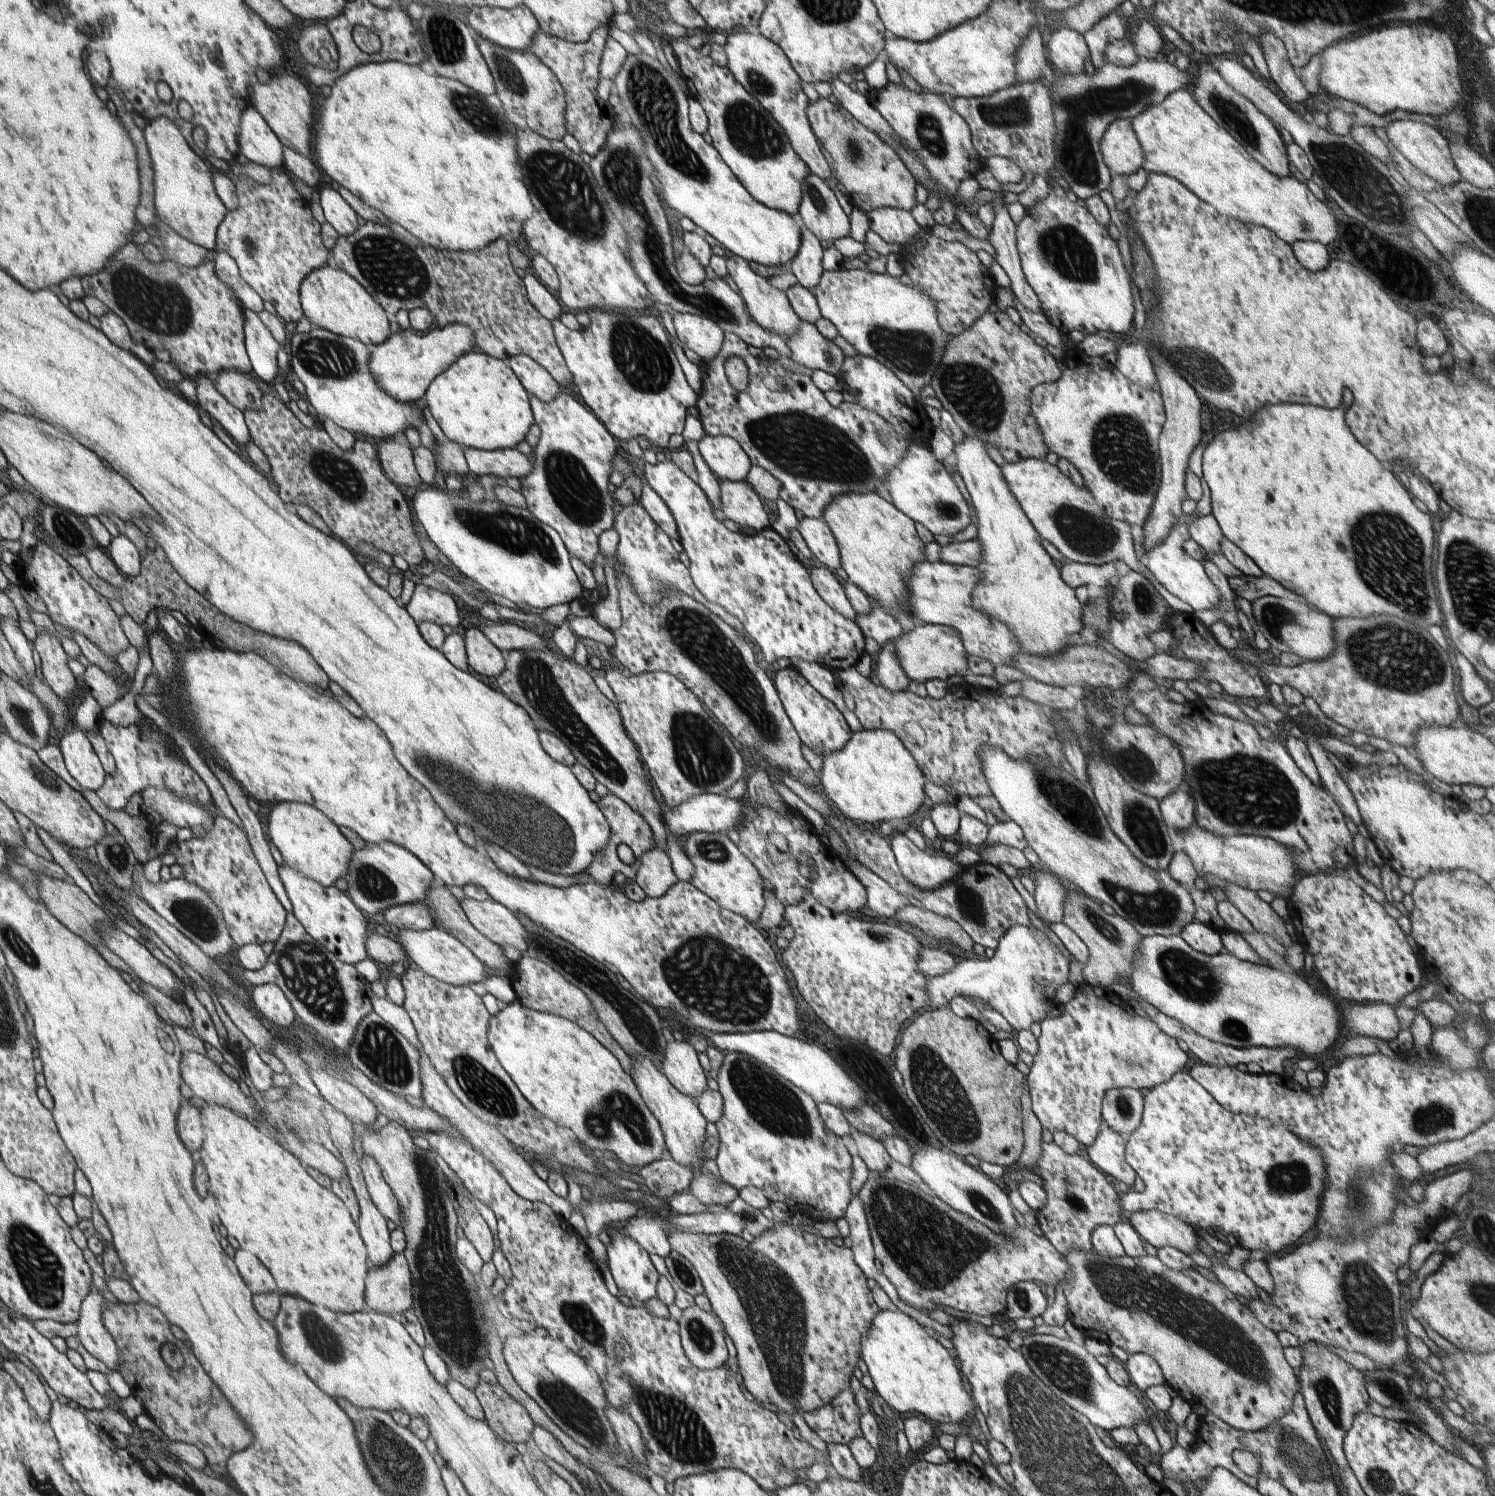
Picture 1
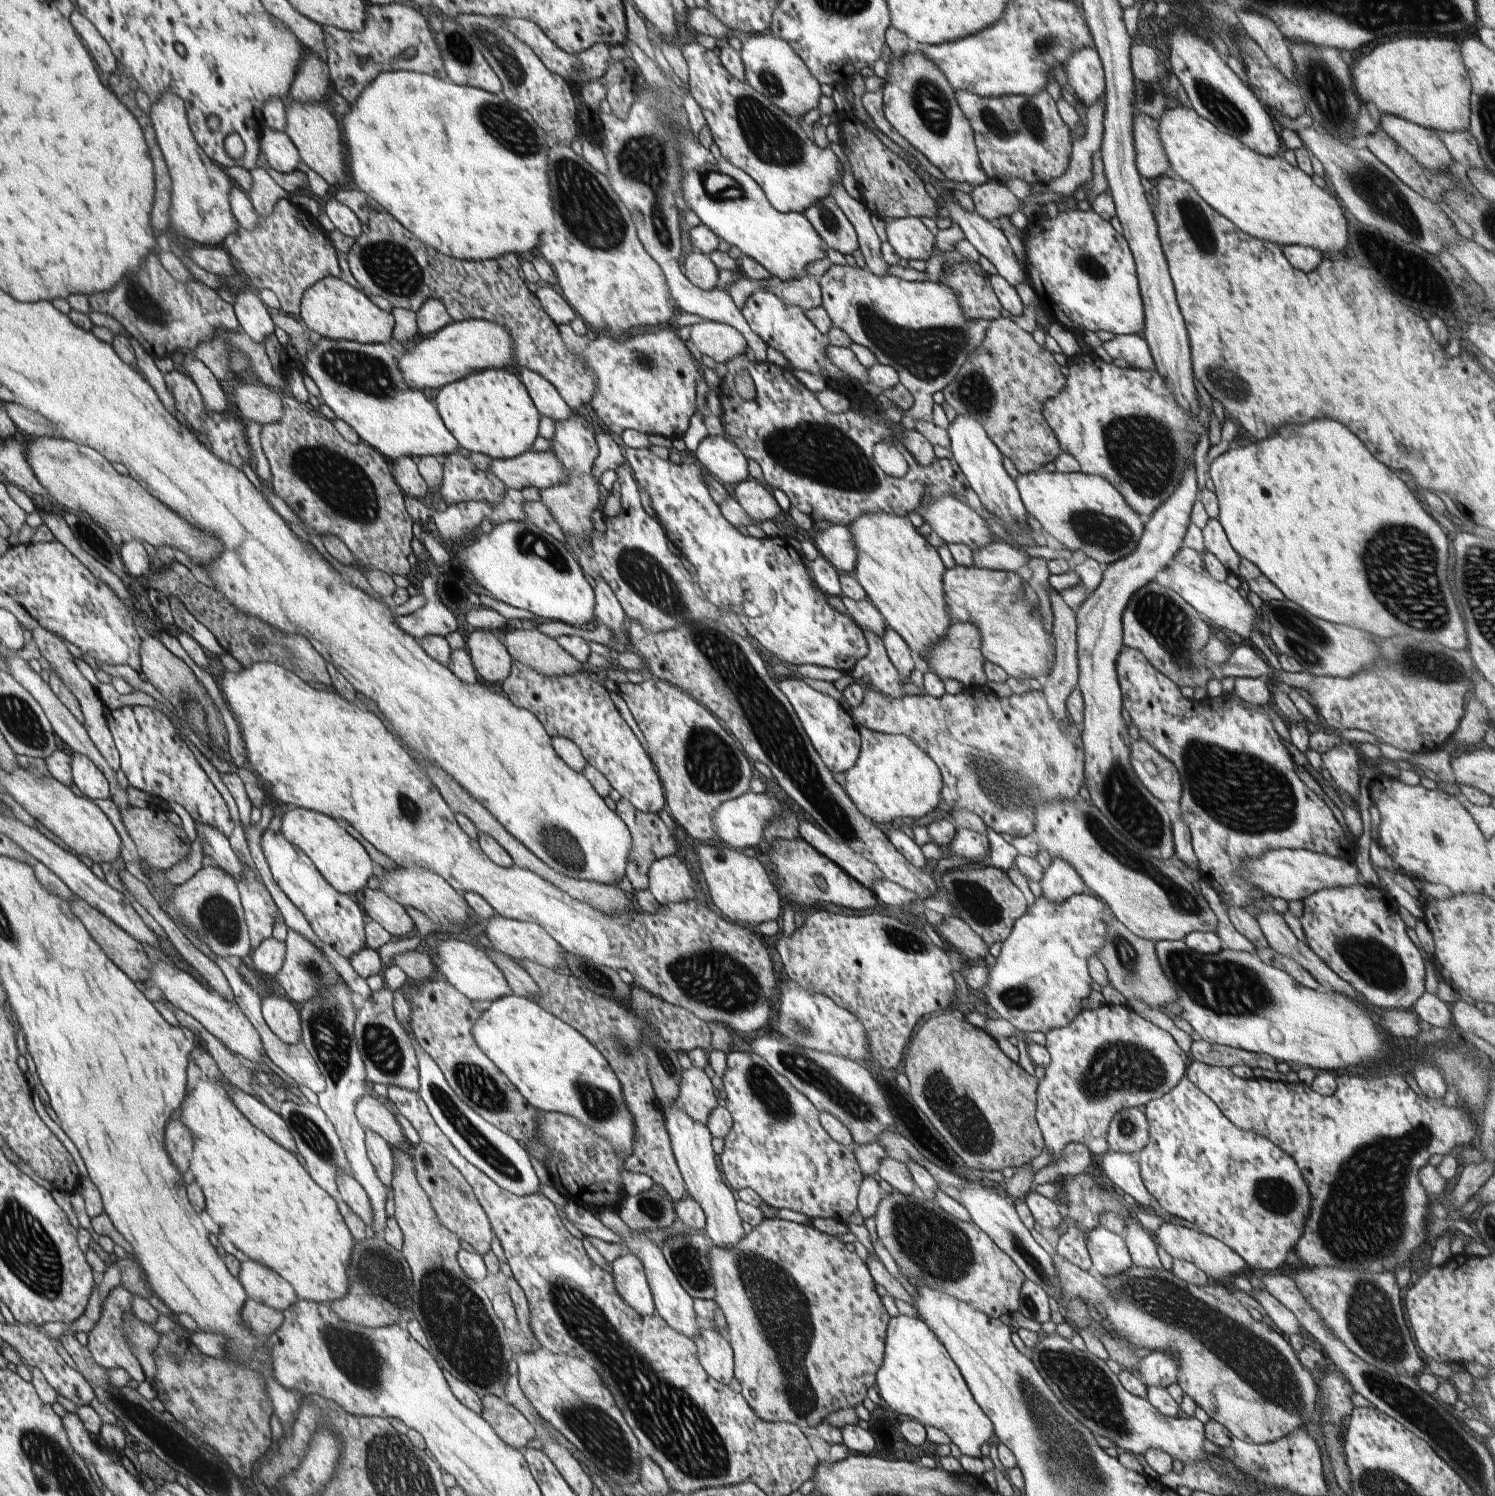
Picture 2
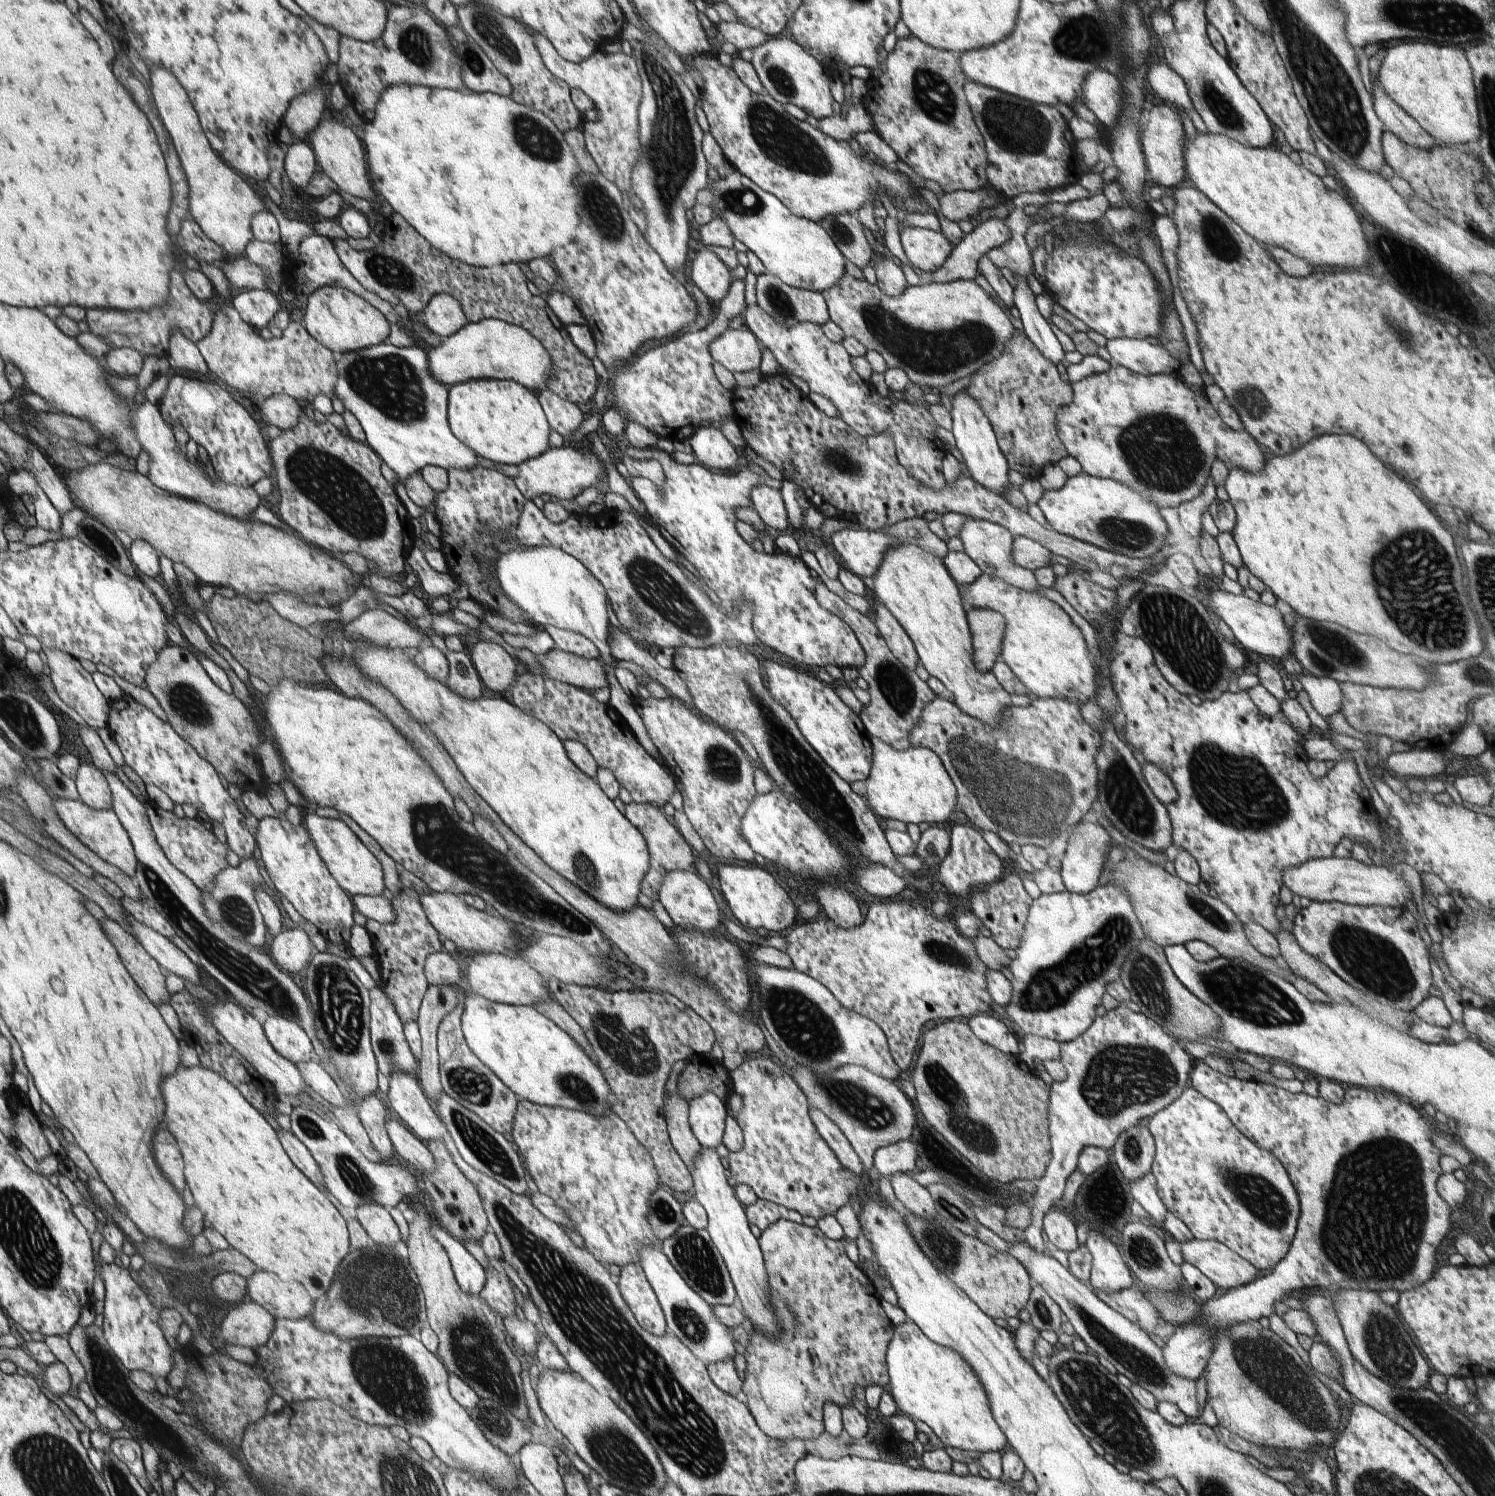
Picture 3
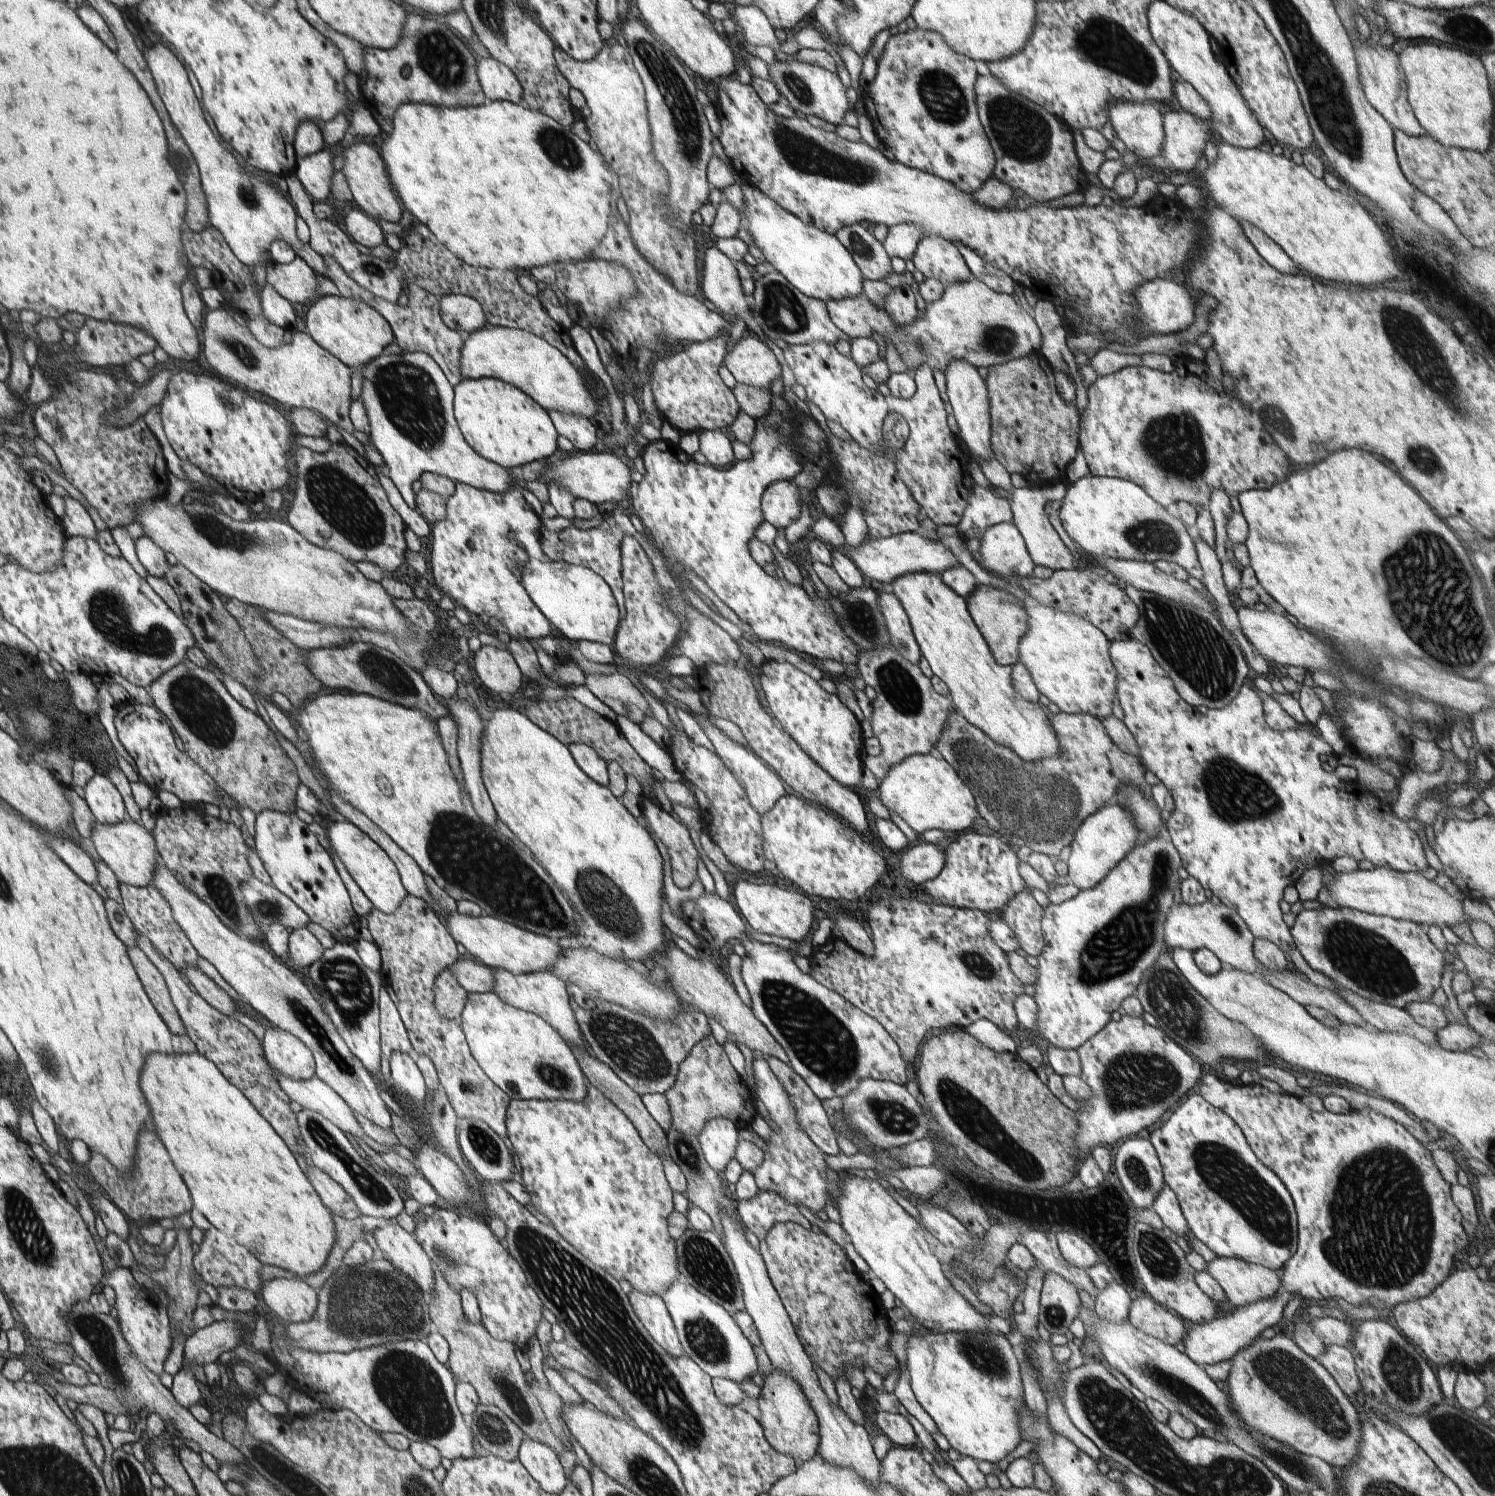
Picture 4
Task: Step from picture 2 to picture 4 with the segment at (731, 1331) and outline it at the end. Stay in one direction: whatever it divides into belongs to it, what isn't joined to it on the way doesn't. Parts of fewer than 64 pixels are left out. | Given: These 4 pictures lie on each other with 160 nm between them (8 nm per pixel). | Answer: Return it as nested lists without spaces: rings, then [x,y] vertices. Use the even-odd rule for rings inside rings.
[[[793,1222],[778,1223],[767,1232],[766,1238],[761,1241],[759,1252],[764,1259],[770,1280],[773,1282],[774,1288],[777,1290],[778,1296],[783,1302],[787,1313],[791,1318],[792,1324],[795,1326],[799,1339],[801,1340],[805,1351],[808,1353],[808,1356],[811,1358],[811,1362],[814,1366],[818,1363],[818,1366],[822,1368],[822,1370],[825,1370],[834,1381],[838,1377],[845,1378],[845,1366],[848,1363],[852,1363],[853,1365],[860,1367],[862,1370],[864,1364],[868,1364],[874,1372],[877,1372],[883,1378],[898,1368],[898,1359],[894,1356],[893,1350],[890,1350],[889,1347],[889,1340],[893,1335],[893,1332],[888,1324],[888,1320],[886,1318],[887,1310],[881,1303],[880,1295],[872,1289],[869,1282],[863,1280],[863,1276],[856,1271],[854,1265],[852,1265],[852,1262],[846,1256],[845,1251],[842,1250],[836,1242],[832,1241],[828,1235],[824,1234],[824,1232],[822,1234],[814,1233],[811,1229],[804,1228],[802,1225]],[[775,1367],[770,1376],[764,1376],[758,1382],[761,1388],[758,1399],[761,1417],[758,1422],[770,1446],[779,1453],[791,1456],[798,1467],[818,1456],[819,1420],[798,1383]]]

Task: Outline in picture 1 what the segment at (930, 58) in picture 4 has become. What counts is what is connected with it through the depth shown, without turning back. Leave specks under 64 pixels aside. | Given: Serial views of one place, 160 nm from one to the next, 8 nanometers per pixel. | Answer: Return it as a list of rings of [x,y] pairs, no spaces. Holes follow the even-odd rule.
[[[888,81],[888,84],[880,90],[870,88],[867,94],[870,104],[880,112],[891,124],[894,132],[903,140],[903,145],[910,147],[924,161],[928,172],[935,180],[941,191],[944,191],[950,198],[956,196],[957,186],[962,180],[974,177],[980,168],[979,154],[971,141],[971,130],[968,123],[951,106],[948,96],[936,94],[932,91],[915,92],[906,87],[906,85],[897,85]]]

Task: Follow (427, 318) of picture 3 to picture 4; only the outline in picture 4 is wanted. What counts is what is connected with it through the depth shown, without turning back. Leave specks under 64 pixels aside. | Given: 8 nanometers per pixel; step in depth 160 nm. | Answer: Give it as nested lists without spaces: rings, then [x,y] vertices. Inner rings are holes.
[[[447,295],[439,299],[443,321],[452,330],[470,334],[488,326],[484,309],[468,295]]]

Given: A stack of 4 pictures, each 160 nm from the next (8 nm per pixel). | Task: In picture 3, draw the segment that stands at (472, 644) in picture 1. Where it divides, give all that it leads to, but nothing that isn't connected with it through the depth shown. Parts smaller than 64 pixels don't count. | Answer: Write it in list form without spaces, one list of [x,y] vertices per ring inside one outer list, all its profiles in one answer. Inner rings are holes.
[[[482,641],[472,648],[471,659],[483,684],[494,692],[504,692],[516,678],[516,662],[494,641]]]

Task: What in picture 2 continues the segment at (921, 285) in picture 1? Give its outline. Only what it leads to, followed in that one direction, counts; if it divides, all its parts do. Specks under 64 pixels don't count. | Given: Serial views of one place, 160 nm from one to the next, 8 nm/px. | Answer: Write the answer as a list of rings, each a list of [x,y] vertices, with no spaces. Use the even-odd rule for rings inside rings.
[[[964,260],[942,266],[939,281],[946,284],[958,298],[958,304],[968,320],[1001,318],[1002,306],[978,262]]]

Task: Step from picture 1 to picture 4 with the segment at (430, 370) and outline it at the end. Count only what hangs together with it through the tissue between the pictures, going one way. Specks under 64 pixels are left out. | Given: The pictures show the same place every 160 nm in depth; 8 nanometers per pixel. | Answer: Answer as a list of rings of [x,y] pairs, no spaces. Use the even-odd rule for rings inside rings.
[[[485,326],[465,334],[465,346],[461,351],[461,377],[464,379],[495,378],[512,383],[531,395],[546,410],[576,415],[585,419],[601,421],[599,405],[594,398],[595,385],[587,383],[581,370],[547,340],[527,330]]]

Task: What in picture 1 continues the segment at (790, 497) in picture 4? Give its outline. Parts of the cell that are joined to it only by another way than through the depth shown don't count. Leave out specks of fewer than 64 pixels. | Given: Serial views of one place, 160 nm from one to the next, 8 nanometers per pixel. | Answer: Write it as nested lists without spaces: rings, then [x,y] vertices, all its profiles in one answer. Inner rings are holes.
[[[721,481],[721,510],[730,520],[757,531],[771,527],[760,497],[748,481]]]

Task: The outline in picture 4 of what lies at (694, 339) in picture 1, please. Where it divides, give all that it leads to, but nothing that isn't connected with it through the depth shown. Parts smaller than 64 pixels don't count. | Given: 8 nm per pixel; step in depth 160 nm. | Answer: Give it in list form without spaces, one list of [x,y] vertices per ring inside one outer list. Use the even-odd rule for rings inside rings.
[[[746,333],[734,346],[732,352],[727,353],[723,365],[730,370],[738,383],[756,387],[763,391],[770,391],[770,386],[776,378],[782,377],[782,366],[774,352],[761,342],[753,333]]]

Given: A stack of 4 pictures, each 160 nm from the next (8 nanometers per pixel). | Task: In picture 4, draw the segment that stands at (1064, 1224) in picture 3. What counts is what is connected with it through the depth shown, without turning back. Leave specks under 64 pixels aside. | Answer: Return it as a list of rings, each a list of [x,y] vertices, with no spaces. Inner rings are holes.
[[[1059,1232],[1056,1234],[1056,1238],[1059,1251],[1069,1265],[1087,1271],[1099,1263],[1100,1258],[1094,1252],[1094,1248],[1088,1242],[1084,1242],[1077,1234]]]

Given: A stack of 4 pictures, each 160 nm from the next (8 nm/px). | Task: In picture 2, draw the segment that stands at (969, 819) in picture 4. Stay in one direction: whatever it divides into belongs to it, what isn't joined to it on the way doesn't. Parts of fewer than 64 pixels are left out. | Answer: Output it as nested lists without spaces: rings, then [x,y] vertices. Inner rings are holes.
[[[857,726],[860,754],[856,766],[844,772],[844,788],[856,810],[874,824],[893,823],[898,818],[918,819],[942,805],[942,776],[934,760],[902,734],[885,734]]]

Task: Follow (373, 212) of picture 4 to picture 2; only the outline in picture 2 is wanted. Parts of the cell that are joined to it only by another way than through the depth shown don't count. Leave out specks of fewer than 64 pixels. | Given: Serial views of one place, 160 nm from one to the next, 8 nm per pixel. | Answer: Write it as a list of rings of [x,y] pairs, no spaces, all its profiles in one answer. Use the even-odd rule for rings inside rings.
[[[288,98],[285,104],[288,123],[285,132],[297,146],[302,162],[328,180],[328,184],[332,186],[344,184],[346,166],[344,166],[344,146],[338,120],[319,103],[301,103]]]

